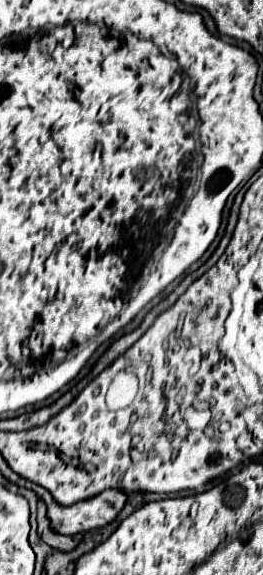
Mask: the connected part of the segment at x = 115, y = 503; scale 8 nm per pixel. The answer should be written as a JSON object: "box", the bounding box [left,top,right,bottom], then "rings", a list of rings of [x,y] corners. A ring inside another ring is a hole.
{"box":[46,489,126,535],"rings":[[[110,489],[82,503],[74,503],[70,507],[62,507],[56,501],[52,501],[52,505],[46,507],[54,531],[62,535],[76,535],[108,525],[124,509],[124,503],[126,503],[126,493]]]}

